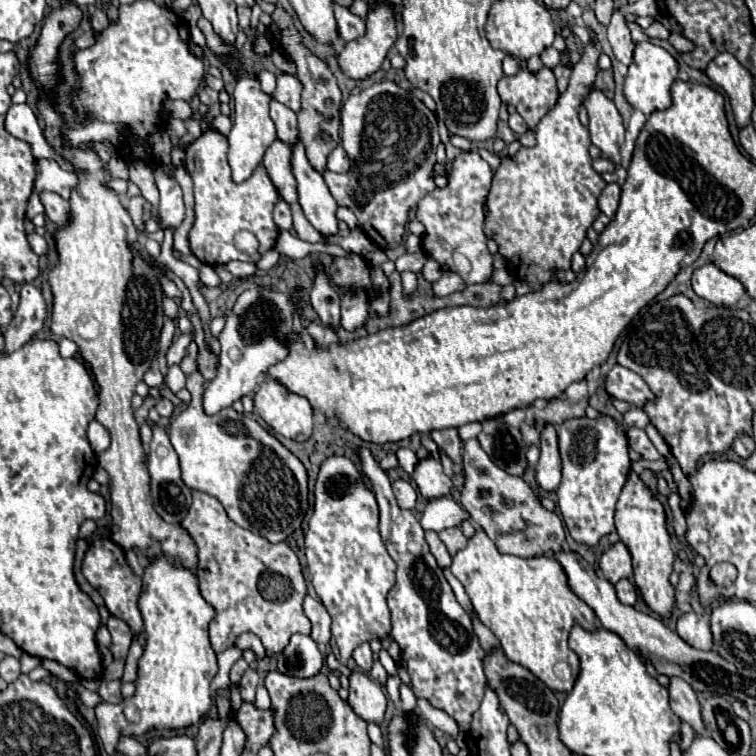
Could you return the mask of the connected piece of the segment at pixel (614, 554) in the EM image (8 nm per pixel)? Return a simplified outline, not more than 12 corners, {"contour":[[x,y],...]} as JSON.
{"contour":[[616,542],[602,554],[604,578],[612,584],[632,576],[626,544]]}

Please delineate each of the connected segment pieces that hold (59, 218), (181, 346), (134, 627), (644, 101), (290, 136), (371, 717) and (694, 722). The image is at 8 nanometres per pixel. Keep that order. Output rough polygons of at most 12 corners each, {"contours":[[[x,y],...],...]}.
{"contours":[[[42,192],[40,202],[56,226],[70,222],[70,204],[54,194]],[[190,334],[180,338],[168,348],[168,366],[178,364],[186,354],[192,340]],[[110,538],[94,540],[82,562],[106,608],[140,636],[136,576]],[[638,42],[624,96],[650,116],[666,110],[676,58]],[[272,96],[270,118],[278,138],[292,146],[298,122],[288,106]],[[352,672],[348,704],[362,720],[384,722],[386,696]],[[672,676],[672,712],[704,734],[700,702],[686,680]]]}

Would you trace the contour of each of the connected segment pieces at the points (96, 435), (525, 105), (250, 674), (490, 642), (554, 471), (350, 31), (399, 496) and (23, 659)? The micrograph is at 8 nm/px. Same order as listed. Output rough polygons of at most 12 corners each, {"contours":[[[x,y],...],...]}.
{"contours":[[[92,420],[88,440],[96,454],[108,450],[110,432]],[[520,60],[514,76],[498,82],[502,102],[528,128],[556,104],[550,68],[530,72]],[[255,670],[245,672],[239,683],[244,702],[254,703],[260,677]],[[472,614],[472,626],[486,652],[500,646],[496,636]],[[554,424],[540,434],[536,482],[552,492],[560,484],[558,434]],[[334,2],[338,34],[350,42],[366,32],[364,20]],[[406,480],[392,482],[398,506],[414,510],[414,488]],[[22,653],[21,672],[28,674],[41,665],[41,659]]]}

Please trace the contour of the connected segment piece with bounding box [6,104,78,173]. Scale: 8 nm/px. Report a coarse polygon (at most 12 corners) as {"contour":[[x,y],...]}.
{"contour":[[12,104],[6,130],[28,142],[32,154],[54,159],[60,167],[78,169],[48,144],[28,104]]}

